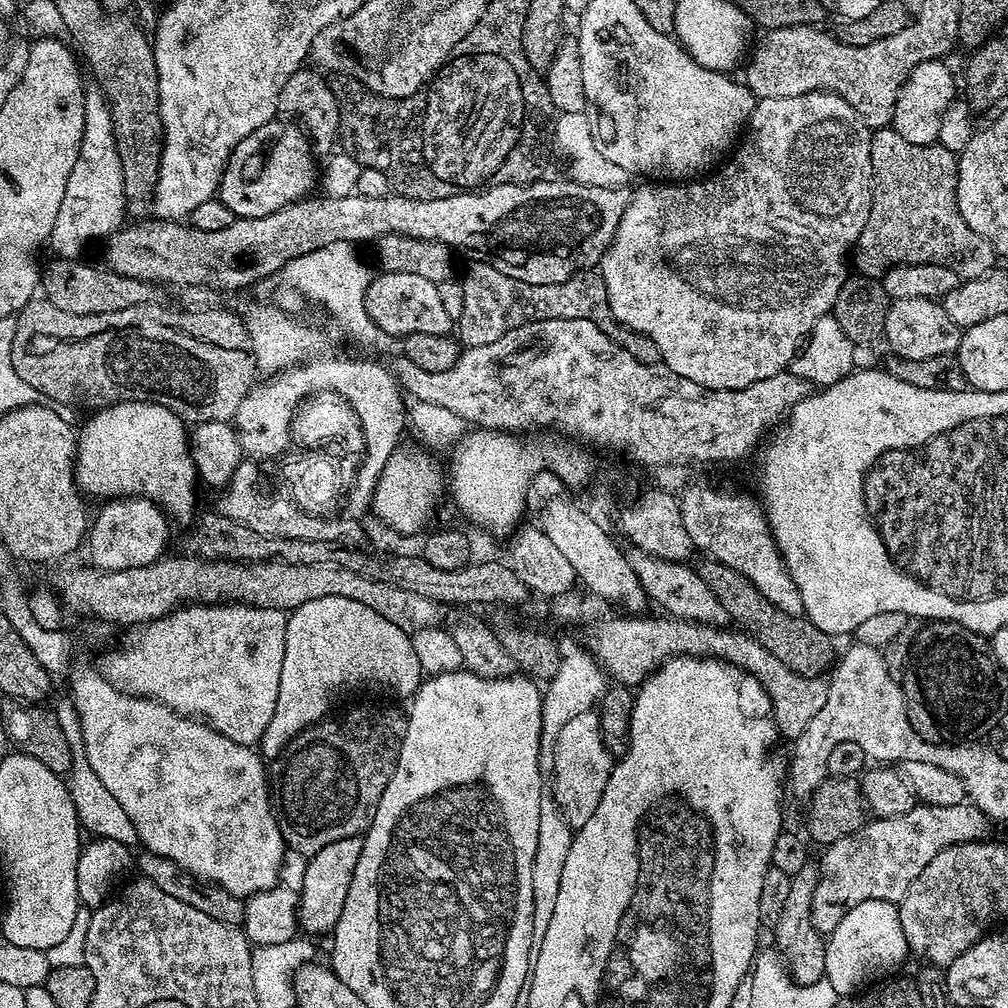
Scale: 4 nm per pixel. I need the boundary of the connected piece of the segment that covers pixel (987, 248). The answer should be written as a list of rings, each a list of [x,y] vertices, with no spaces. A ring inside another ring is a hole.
[[[889,126],[877,128],[873,131],[871,154],[872,175],[874,177],[872,209],[870,210],[870,218],[866,218],[866,226],[862,226],[862,234],[858,238],[854,249],[854,268],[859,275],[883,278],[891,268],[897,268],[903,264],[929,264],[930,266],[946,266],[950,270],[954,270],[954,274],[958,274],[961,281],[966,281],[982,278],[987,272],[993,271],[997,267],[998,257],[996,251],[990,246],[990,242],[986,242],[986,238],[982,238],[982,234],[974,234],[974,230],[970,230],[970,226],[966,226],[966,218],[962,218],[962,214],[958,210],[958,198],[956,197],[956,187],[958,186],[958,174],[956,173],[957,153],[946,150],[939,142],[935,144],[906,142],[906,138],[902,138],[902,134],[898,134],[895,128]]]

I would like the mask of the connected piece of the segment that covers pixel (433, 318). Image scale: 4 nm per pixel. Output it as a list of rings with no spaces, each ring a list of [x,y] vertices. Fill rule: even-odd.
[[[381,271],[379,275],[369,279],[368,288],[364,292],[364,309],[381,333],[389,332],[392,336],[403,338],[419,332],[446,336],[453,331],[454,322],[442,306],[437,284],[418,274]]]

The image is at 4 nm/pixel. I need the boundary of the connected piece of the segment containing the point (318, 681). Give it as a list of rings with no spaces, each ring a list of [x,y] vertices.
[[[316,598],[314,602],[291,609],[286,626],[286,654],[282,654],[282,678],[278,682],[278,702],[274,706],[274,718],[270,718],[270,726],[266,726],[258,745],[261,757],[268,762],[275,760],[298,733],[319,724],[331,713],[328,711],[343,688],[356,688],[360,680],[389,688],[396,696],[415,696],[422,683],[422,673],[411,635],[394,626],[394,622],[386,622],[386,618],[370,610],[370,606],[350,598]]]

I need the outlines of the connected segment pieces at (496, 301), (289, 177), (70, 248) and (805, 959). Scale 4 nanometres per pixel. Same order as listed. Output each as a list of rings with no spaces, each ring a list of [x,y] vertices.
[[[472,262],[469,265],[468,273],[462,276],[465,294],[462,316],[458,321],[459,339],[467,347],[477,348],[486,346],[486,342],[498,342],[498,338],[502,338],[510,330],[530,322],[550,318],[562,318],[563,320],[586,318],[594,322],[594,326],[598,326],[602,334],[618,342],[618,346],[622,346],[626,354],[634,354],[638,362],[661,363],[658,346],[654,346],[650,338],[612,319],[606,286],[599,271],[580,272],[561,284],[534,286],[526,282],[518,282],[518,278],[510,278],[510,274],[502,274],[502,270],[494,270],[494,266],[489,264]]]
[[[273,118],[267,124],[258,126],[258,130],[254,130],[254,134],[242,138],[242,142],[238,142],[238,146],[230,154],[228,165],[222,174],[218,199],[231,210],[233,217],[241,220],[262,218],[266,214],[274,214],[286,206],[305,199],[317,187],[318,166],[316,170],[315,159],[317,160],[314,155],[313,142],[299,123],[289,122],[284,118]]]
[[[88,90],[84,94],[84,129],[78,162],[74,162],[74,170],[70,170],[66,195],[62,197],[62,206],[58,206],[58,218],[52,227],[50,245],[56,251],[53,253],[62,260],[83,257],[88,240],[103,241],[120,229],[125,220],[122,162],[118,158],[108,101],[99,91]]]
[[[808,863],[792,876],[790,894],[782,909],[782,916],[774,927],[776,933],[775,947],[784,958],[788,972],[800,984],[813,984],[824,979],[826,970],[826,940],[812,921],[812,903],[814,890],[820,881],[820,869],[815,863]]]

